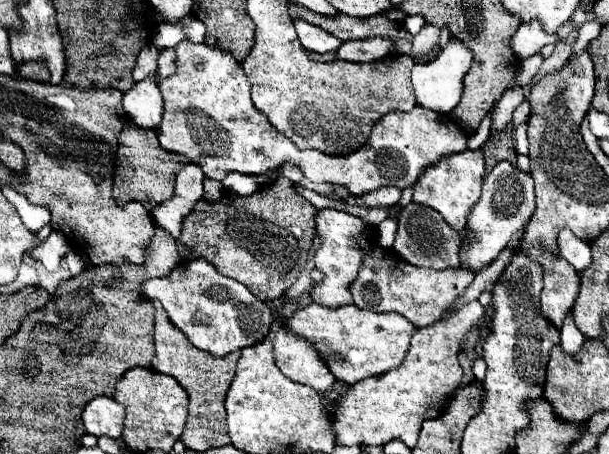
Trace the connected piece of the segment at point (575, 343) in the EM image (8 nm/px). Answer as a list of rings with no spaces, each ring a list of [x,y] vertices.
[[[569,311],[569,313],[565,315],[565,323],[563,323],[563,327],[561,327],[561,345],[563,345],[563,349],[565,349],[569,355],[575,355],[575,353],[581,349],[583,341],[585,341],[585,337],[583,337],[583,333],[577,329],[577,325],[575,325],[575,321],[573,321],[573,313]]]

